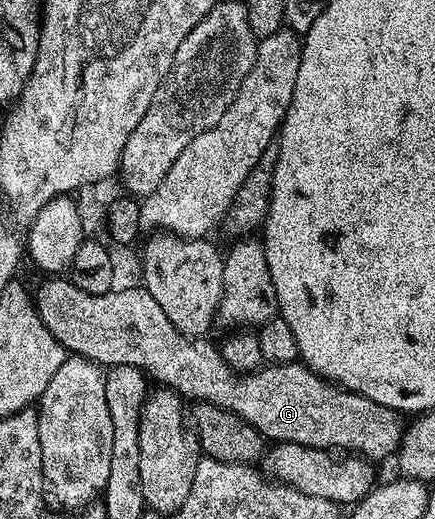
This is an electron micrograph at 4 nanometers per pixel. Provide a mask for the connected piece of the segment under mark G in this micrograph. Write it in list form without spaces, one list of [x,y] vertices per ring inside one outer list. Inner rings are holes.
[[[51,276],[46,280],[48,282],[41,283],[33,290],[35,310],[41,316],[45,328],[53,332],[68,355],[88,358],[102,368],[136,366],[154,381],[156,378],[159,381],[156,383],[175,391],[184,399],[195,398],[196,403],[208,402],[233,412],[238,418],[244,418],[258,434],[275,444],[292,442],[318,450],[350,452],[368,460],[387,458],[390,454],[392,457],[398,451],[405,429],[404,419],[399,419],[402,418],[400,411],[390,410],[385,404],[377,404],[377,400],[369,400],[328,382],[304,366],[302,361],[286,362],[284,366],[267,364],[251,374],[237,374],[229,368],[229,364],[225,364],[223,351],[216,343],[214,346],[206,342],[206,337],[188,337],[179,331],[165,316],[165,312],[161,312],[161,304],[157,304],[157,300],[153,300],[153,296],[142,285],[127,286],[124,290],[116,288],[104,294],[90,294],[77,288],[67,276]]]

